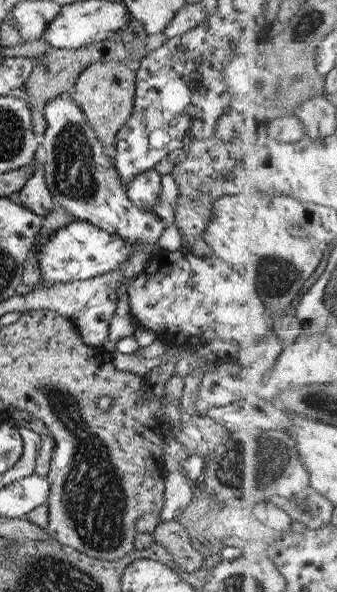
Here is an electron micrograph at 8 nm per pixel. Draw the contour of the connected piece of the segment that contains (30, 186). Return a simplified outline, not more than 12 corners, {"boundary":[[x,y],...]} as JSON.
{"boundary":[[42,160],[16,194],[34,215],[50,214],[54,200],[44,182]]}

